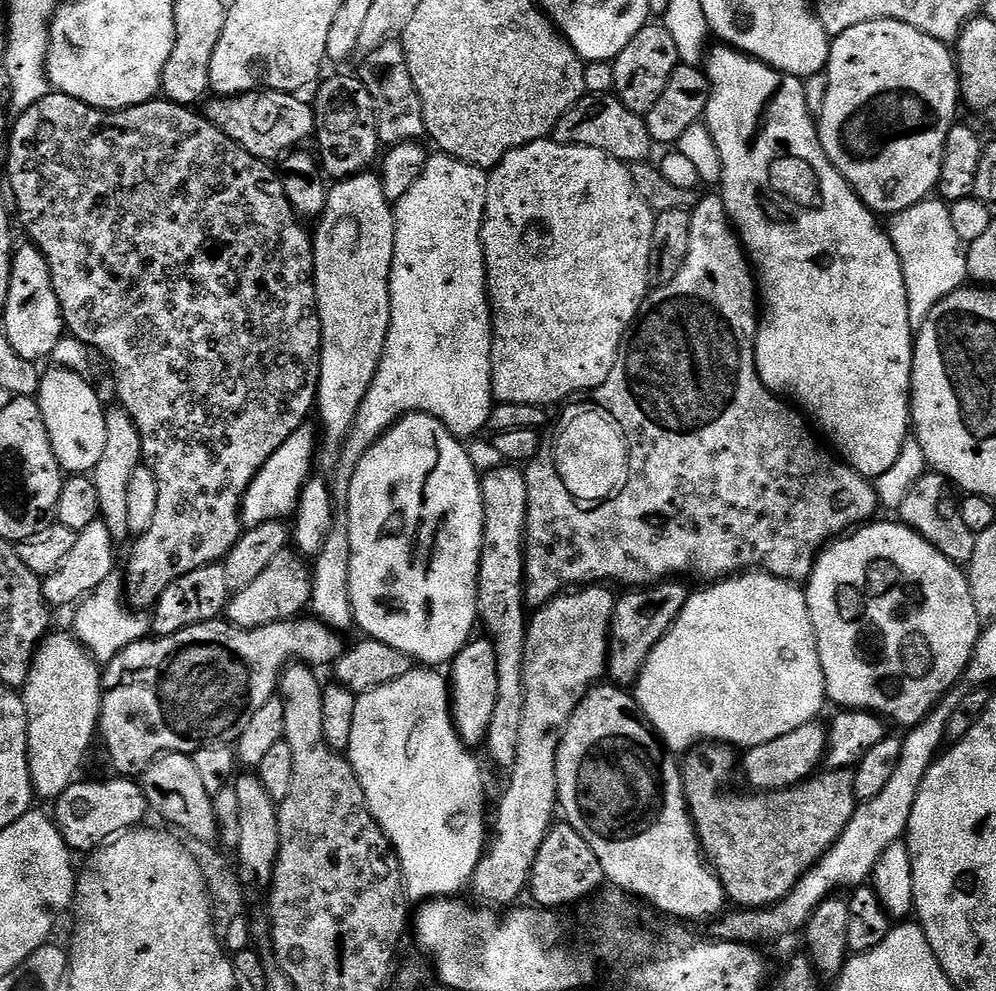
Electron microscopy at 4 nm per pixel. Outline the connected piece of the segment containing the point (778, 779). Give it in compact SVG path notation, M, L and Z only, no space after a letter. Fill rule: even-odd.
M813 722L806 726L798 726L798 730L790 730L790 734L774 738L774 742L762 742L762 746L747 749L742 756L744 780L752 787L749 789L760 794L776 792L781 788L792 788L793 785L813 775L825 759L827 746L828 730L823 723L820 725L820 722Z

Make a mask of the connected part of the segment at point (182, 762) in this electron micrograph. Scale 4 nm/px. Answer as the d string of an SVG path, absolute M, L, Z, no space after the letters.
M165 752L157 755L156 759L143 769L143 776L142 787L148 799L148 807L153 813L157 812L162 819L169 820L173 824L173 829L181 828L176 830L185 837L193 836L196 840L217 839L216 815L212 805L213 793L208 792L206 786L202 786L202 778L198 775L198 769L194 767L189 753Z

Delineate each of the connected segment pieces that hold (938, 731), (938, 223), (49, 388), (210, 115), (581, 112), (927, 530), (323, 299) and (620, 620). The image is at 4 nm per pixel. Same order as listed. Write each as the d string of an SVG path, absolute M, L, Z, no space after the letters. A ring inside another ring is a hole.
M948 691L921 724L907 729L905 736L908 737L903 737L900 745L898 766L891 775L890 782L886 782L886 786L883 787L882 794L857 803L856 813L832 843L832 847L797 880L786 896L766 908L732 910L736 912L729 911L721 915L715 921L715 924L717 923L715 935L721 940L735 940L737 944L755 945L756 940L776 940L779 936L790 935L791 932L799 933L812 911L826 897L844 890L840 888L851 890L863 885L871 877L882 850L886 850L886 846L890 846L905 835L910 814L914 810L914 798L918 798L918 790L930 770L932 761L936 759L945 743L946 726L959 709L960 697L959 691Z
M929 198L896 213L887 221L886 231L892 240L894 250L902 262L902 278L906 282L906 302L910 310L910 322L914 326L924 323L925 318L950 294L960 291L969 279L968 254L965 245L960 243L957 232L950 222L950 207L939 198Z
M55 366L49 367L49 372L45 371L40 378L40 389L38 393L38 403L42 410L42 418L46 422L46 430L50 434L50 442L54 454L58 458L61 469L68 474L91 474L92 471L98 466L98 458L102 458L102 450L106 447L106 418L104 413L106 411L105 405L102 403L100 396L96 393L93 381L90 379L83 380L85 377L78 372L71 372L68 368L57 368Z
M247 92L242 96L209 99L203 105L202 114L254 158L276 162L289 152L307 145L304 143L307 140L309 143L316 135L316 109L309 101L307 104L300 99L304 98L290 92Z
M586 94L574 107L566 110L566 114L562 114L562 118L556 123L556 128L551 134L551 139L557 144L597 148L610 154L614 159L625 162L647 161L651 157L648 155L654 151L644 116L630 110L612 94L607 96Z
M925 471L924 476L918 478L914 486L910 486L906 498L902 498L898 520L907 528L913 528L919 536L926 538L926 542L930 542L930 546L934 546L934 550L938 550L954 563L965 566L970 562L977 533L971 532L966 522L962 522L962 510L957 493L949 480L940 473Z
M371 171L333 183L327 189L324 212L314 228L312 253L316 282L316 309L320 315L320 381L316 387L315 415L320 415L322 452L335 457L339 453L352 422L360 409L370 382L380 365L390 330L390 274L394 262L396 213L384 196L379 175Z
M661 582L647 586L636 586L625 596L621 595L614 606L612 625L608 631L607 675L617 685L628 686L635 681L642 665L654 646L672 628L673 622L686 606L690 588L684 582Z

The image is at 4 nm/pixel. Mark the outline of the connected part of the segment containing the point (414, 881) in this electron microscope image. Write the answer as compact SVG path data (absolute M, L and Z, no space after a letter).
M416 666L412 671L390 682L386 686L378 686L369 692L359 693L354 706L354 726L350 729L350 746L347 750L348 761L352 764L354 774L362 786L362 794L370 814L378 822L378 826L386 834L392 844L396 857L400 860L400 869L404 875L404 886L409 901L427 902L437 898L452 898L463 888L469 887L474 870L478 866L480 857L486 847L486 816L484 820L484 776L480 773L480 764L472 757L473 749L460 739L456 732L450 709L450 690L447 681L439 676L439 671L428 666Z

